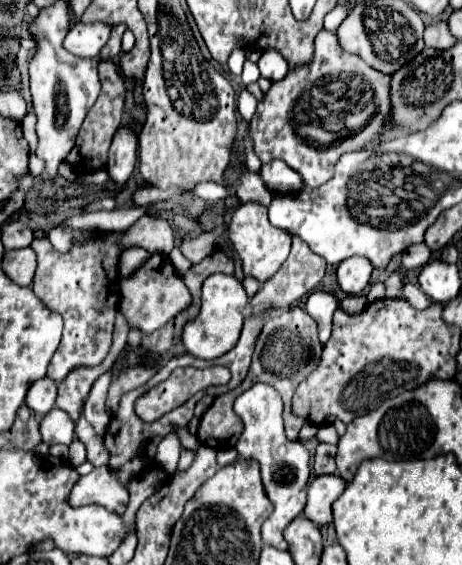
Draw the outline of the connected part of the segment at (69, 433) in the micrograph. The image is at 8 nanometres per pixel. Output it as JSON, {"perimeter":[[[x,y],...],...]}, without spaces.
{"perimeter":[[[51,409],[43,419],[41,419],[41,435],[43,441],[49,445],[57,443],[71,443],[75,435],[75,423],[67,413],[61,413],[61,409]]]}

